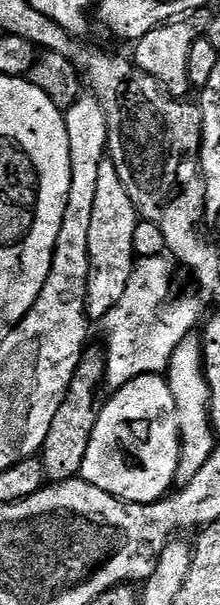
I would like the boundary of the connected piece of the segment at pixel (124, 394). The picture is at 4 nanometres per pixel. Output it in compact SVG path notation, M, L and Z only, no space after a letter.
M154 373L133 378L126 385L119 385L113 392L115 394L111 398L109 395L105 399L100 412L100 420L96 422L96 428L92 432L92 440L88 444L88 456L84 456L81 477L101 490L121 498L123 502L160 502L171 493L172 487L170 485L176 482L178 478L178 465L182 460L182 436L178 432L178 409L176 408L176 400L172 394L172 388L169 381L161 373Z

